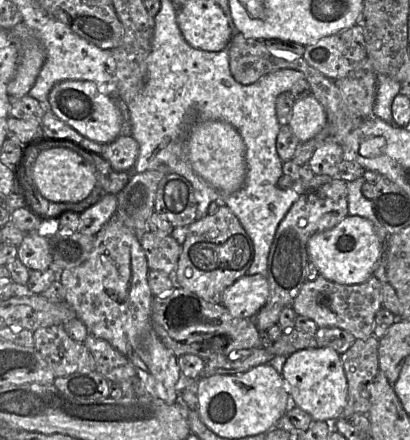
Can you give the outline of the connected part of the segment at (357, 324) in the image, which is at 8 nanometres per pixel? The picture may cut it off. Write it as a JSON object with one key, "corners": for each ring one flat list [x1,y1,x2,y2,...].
{"corners":[[320,275,315,281,307,281,302,286,291,306,297,315,313,320,318,328,337,327,351,333,356,339,366,339,373,335,376,314,383,308,381,286,382,283,373,275,364,283,356,285,335,283]]}

